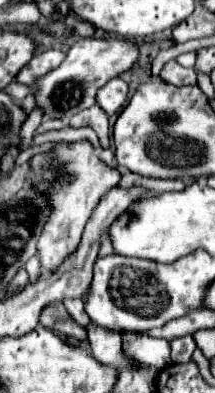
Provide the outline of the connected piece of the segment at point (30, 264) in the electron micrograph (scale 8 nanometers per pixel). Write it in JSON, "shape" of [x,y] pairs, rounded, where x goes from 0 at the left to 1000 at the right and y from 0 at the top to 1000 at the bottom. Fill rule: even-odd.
{"shape":[[[163,649],[153,656],[144,656],[121,672],[116,684],[126,687],[135,697],[135,723],[167,720],[172,710],[186,702],[186,662],[181,651]]]}

